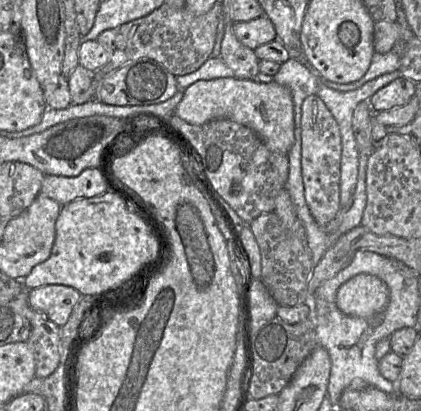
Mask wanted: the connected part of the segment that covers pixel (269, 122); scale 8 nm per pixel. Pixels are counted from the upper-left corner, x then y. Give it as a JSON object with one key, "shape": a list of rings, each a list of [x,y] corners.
{"shape":[[[236,77],[199,80],[184,89],[174,114],[194,125],[216,119],[228,119],[242,124],[255,131],[274,152],[287,154],[295,142],[292,95],[288,88],[275,81],[263,83]]]}

